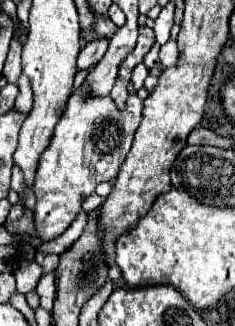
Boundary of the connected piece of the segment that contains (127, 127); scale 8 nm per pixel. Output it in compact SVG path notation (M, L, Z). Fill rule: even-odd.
M80 90L72 94L60 122L56 124L56 130L54 130L54 136L48 148L40 156L36 178L34 178L34 194L36 194L34 226L42 242L50 242L58 238L74 222L74 218L82 212L80 204L84 202L84 198L88 198L100 182L110 182L118 176L118 170L130 152L134 132L140 126L140 122L142 122L142 106L138 108L138 104L128 106L126 110L118 110L110 96L108 98L84 98Z

